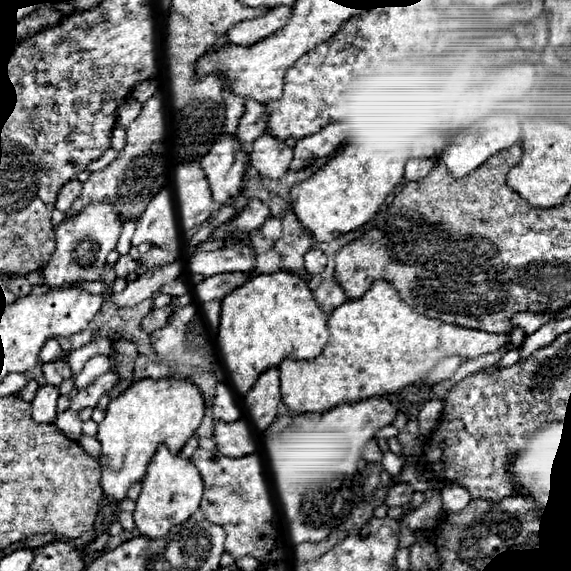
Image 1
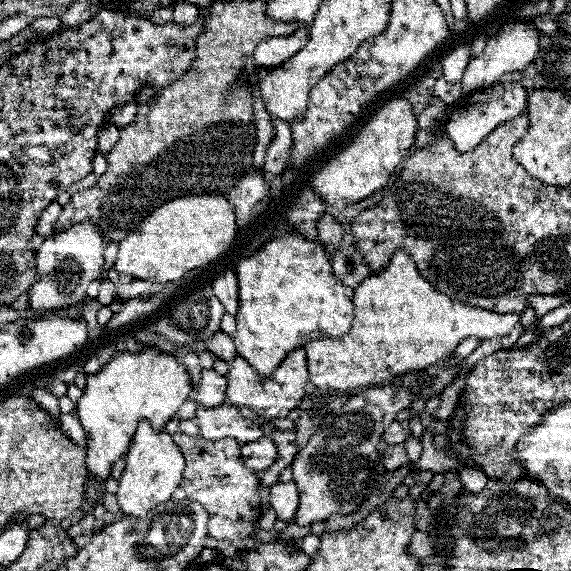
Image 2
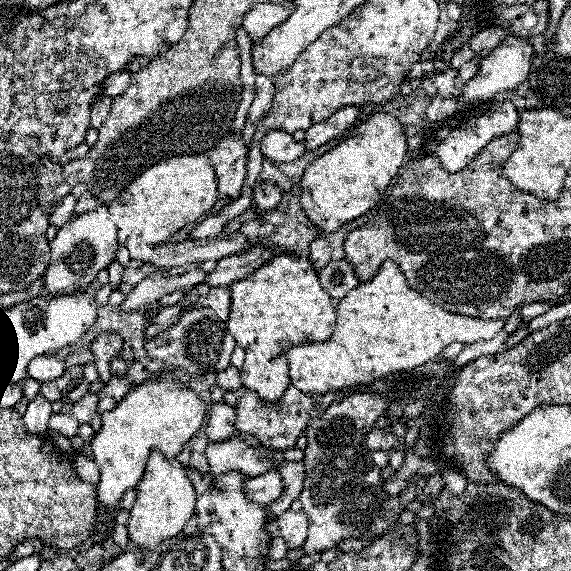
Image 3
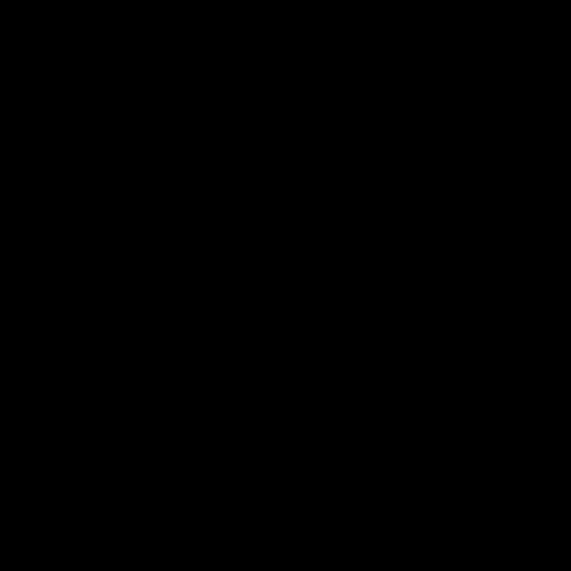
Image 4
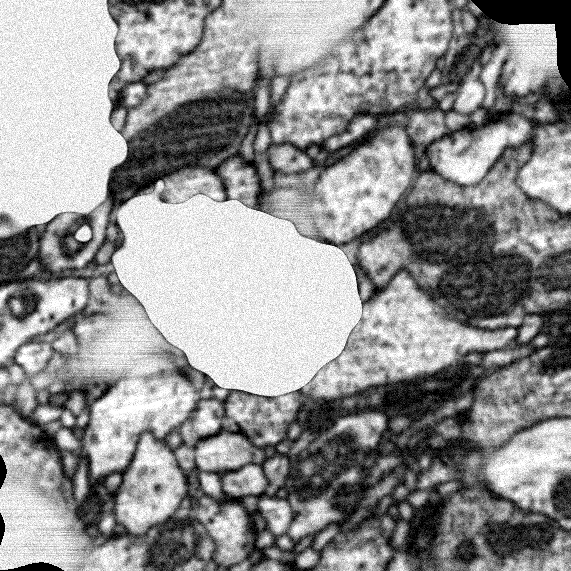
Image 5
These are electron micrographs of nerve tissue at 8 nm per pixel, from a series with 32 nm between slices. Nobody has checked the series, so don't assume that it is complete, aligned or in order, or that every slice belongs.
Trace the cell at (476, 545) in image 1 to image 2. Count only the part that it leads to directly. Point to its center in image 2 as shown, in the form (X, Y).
(511, 538)

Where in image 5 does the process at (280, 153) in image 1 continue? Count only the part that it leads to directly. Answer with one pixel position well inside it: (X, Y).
(287, 159)

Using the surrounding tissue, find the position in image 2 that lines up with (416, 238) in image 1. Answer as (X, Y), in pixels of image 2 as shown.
(427, 209)

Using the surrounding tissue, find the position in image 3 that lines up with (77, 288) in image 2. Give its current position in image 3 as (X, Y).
(88, 273)

